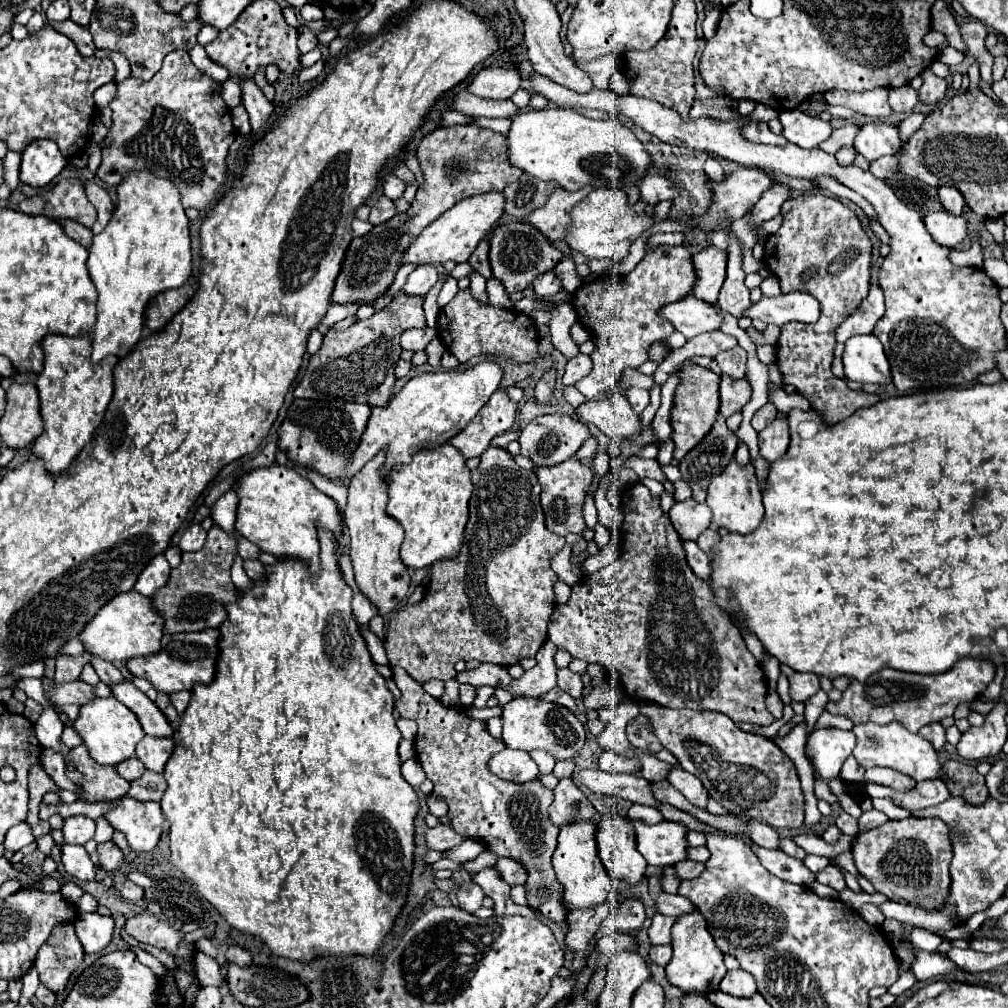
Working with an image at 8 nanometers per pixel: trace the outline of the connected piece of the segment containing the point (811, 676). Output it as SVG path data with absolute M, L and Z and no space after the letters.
M794 673L788 681L792 701L806 701L820 689L816 673Z

